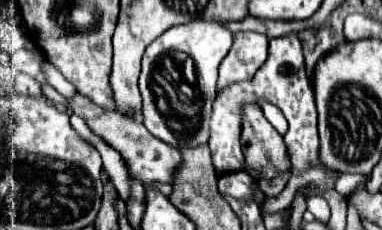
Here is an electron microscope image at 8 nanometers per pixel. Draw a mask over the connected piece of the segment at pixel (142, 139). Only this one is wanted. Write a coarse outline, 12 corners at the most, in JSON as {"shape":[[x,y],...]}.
{"shape":[[82,94],[68,108],[142,184],[172,182],[174,146]]}

